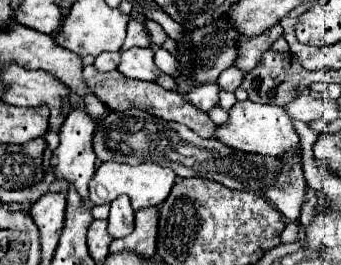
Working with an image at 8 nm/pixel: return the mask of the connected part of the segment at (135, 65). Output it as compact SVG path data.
M129 49L129 51L121 51L121 63L119 63L119 71L125 77L131 79L141 79L141 81L155 81L161 71L157 69L157 65L153 63L153 49Z

